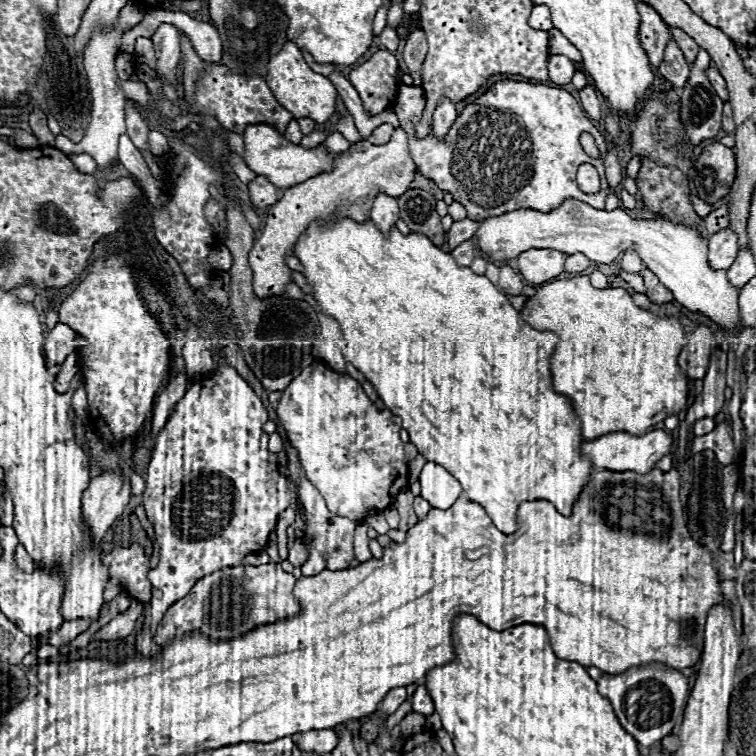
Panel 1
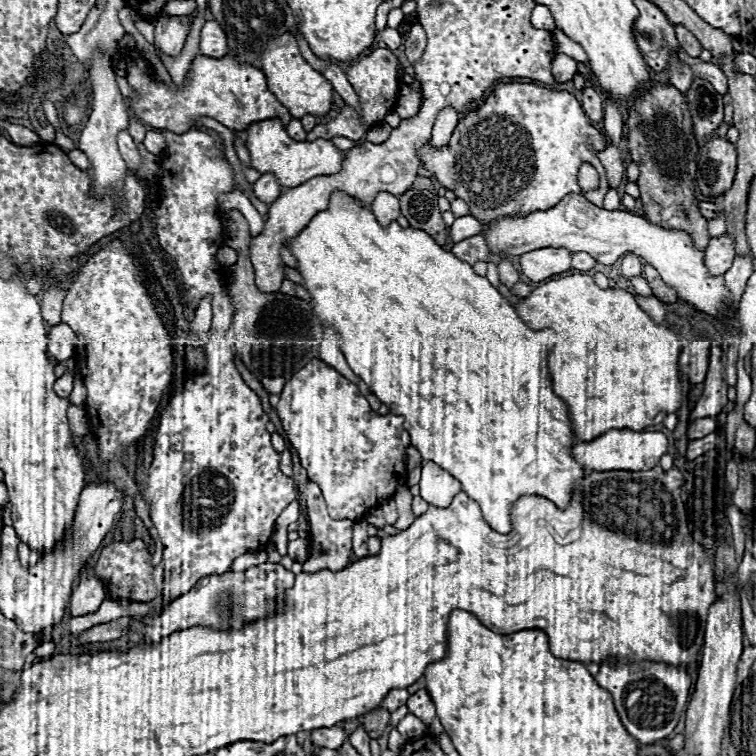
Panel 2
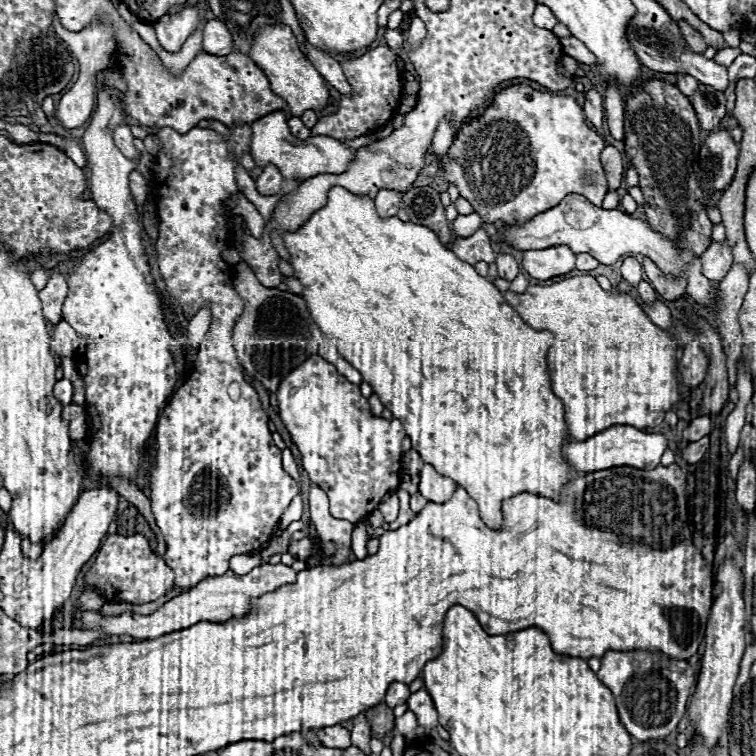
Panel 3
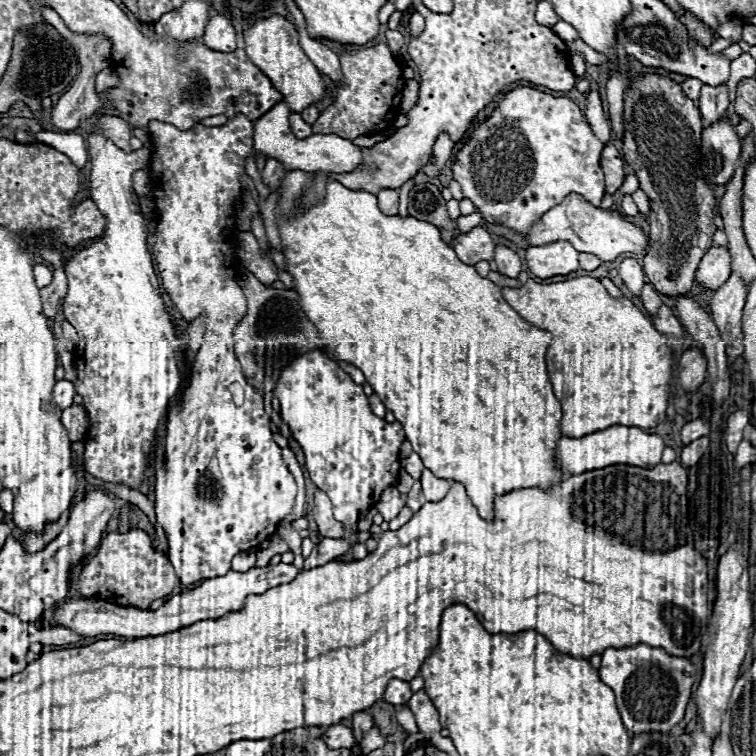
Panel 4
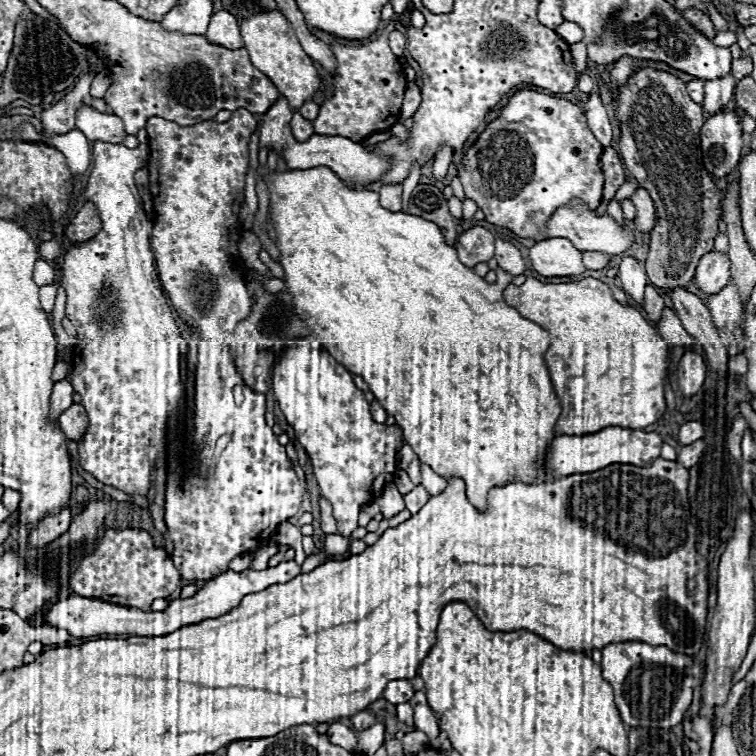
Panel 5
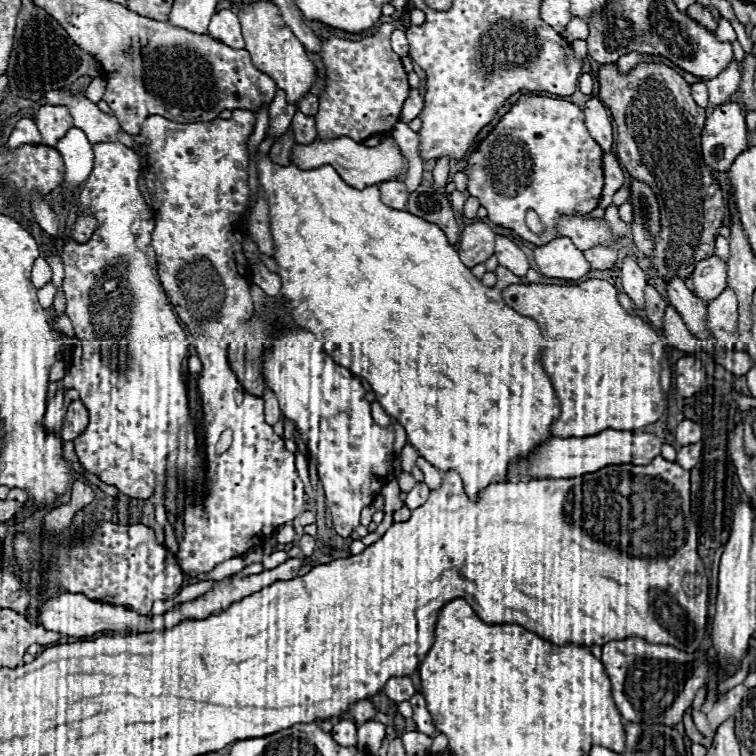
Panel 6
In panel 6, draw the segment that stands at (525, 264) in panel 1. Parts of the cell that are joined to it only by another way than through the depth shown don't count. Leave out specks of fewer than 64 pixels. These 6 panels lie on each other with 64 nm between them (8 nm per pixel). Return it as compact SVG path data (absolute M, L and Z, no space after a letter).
M554 238L542 246L536 246L534 260L540 272L548 278L578 280L590 272L590 264L584 254L568 238Z

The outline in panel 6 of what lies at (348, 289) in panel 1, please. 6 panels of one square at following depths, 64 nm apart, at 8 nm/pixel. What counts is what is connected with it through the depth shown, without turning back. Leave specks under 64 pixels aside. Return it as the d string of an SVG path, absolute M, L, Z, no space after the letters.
M256 154L256 160L258 160L258 180L260 180L260 186L264 188L264 192L266 192L266 198L268 198L268 204L270 204L270 228L272 228L272 236L274 236L274 246L276 246L276 254L274 254L274 260L278 262L278 274L280 274L280 278L282 278L282 296L288 300L288 308L290 308L290 314L292 314L292 318L296 320L296 324L302 328L302 330L306 330L306 332L310 332L310 334L314 334L320 342L322 342L322 348L334 358L334 362L336 364L340 364L340 366L346 366L354 376L358 376L358 378L364 378L368 384L372 384L372 390L374 390L374 394L376 394L376 400L380 402L380 406L388 412L388 416L392 416L392 418L396 418L398 420L398 424L402 424L404 426L404 430L406 430L406 436L408 436L408 442L420 452L420 456L426 460L426 462L430 462L432 466L436 466L436 470L440 470L440 472L448 472L448 470L456 470L460 476L462 476L462 480L464 480L464 486L466 486L466 492L468 492L468 498L472 498L472 500L476 500L478 498L478 494L486 488L486 486L490 486L492 484L492 480L498 480L498 478L502 478L502 476L506 476L506 470L508 470L508 466L512 464L512 462L518 462L518 460L524 460L528 454L532 454L534 452L534 448L538 448L538 446L542 446L552 434L550 434L550 426L552 426L552 422L554 420L558 420L558 416L560 416L560 402L558 402L558 398L556 398L556 392L554 392L554 388L552 388L552 382L550 382L550 378L548 378L548 374L544 372L544 368L542 368L542 360L540 360L540 356L542 356L542 350L546 348L546 338L544 338L544 334L540 332L540 326L532 320L532 318L526 318L526 316L520 316L518 312L514 312L512 308L508 308L506 304L504 304L504 300L502 300L502 290L504 290L504 286L508 286L508 284L514 283L530 283L528 282L526 276L522 279L521 277L514 276L510 270L506 270L506 268L502 268L502 266L498 266L496 268L495 274L497 277L496 286L494 288L488 288L488 286L484 286L482 284L482 280L480 278L476 278L472 272L470 272L470 268L466 268L462 262L460 262L460 258L458 258L458 252L454 250L454 246L450 246L448 244L448 240L446 240L446 236L444 236L444 232L436 226L436 224L430 224L430 222L426 222L426 220L422 220L422 218L418 218L418 216L414 216L414 214L410 214L410 212L404 212L404 210L392 210L392 208L388 208L388 206L384 206L382 202L380 202L380 192L378 192L378 188L376 186L368 186L368 188L364 188L364 190L356 190L356 188L352 188L352 186L348 186L340 176L338 176L338 172L332 168L332 166L320 166L320 168L314 168L314 170L300 170L298 166L278 166L278 164L274 164L274 162L270 162L270 158L268 156L260 156L260 154Z

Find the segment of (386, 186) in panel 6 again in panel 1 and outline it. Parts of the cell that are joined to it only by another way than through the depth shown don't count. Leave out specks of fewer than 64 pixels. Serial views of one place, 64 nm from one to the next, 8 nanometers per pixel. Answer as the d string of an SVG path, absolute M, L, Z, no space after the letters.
M378 194L378 198L374 200L372 212L370 212L370 220L374 222L374 226L382 232L388 234L394 224L398 222L398 202L392 196L386 194Z

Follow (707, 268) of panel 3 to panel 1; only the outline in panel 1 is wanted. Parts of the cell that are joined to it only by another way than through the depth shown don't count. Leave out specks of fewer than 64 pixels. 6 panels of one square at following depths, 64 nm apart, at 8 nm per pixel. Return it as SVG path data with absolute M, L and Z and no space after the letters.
M724 228L710 236L710 252L708 262L714 270L728 270L738 254L738 238L732 234L732 230Z

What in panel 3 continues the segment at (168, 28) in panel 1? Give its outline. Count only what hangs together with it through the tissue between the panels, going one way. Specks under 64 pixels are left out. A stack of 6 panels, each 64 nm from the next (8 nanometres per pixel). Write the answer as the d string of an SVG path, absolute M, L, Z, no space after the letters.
M198 6L186 8L182 12L178 12L178 14L166 14L166 16L162 16L154 24L160 46L164 50L168 50L168 52L178 52L182 48L182 44L186 42L186 38L194 32L194 28L196 28L198 22L200 22Z

